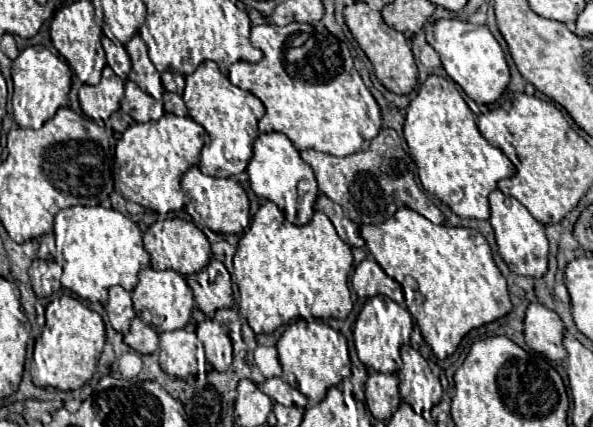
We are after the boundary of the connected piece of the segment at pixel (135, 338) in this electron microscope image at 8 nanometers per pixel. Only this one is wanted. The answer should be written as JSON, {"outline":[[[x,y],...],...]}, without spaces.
{"outline":[[[139,318],[131,322],[131,330],[125,334],[123,340],[127,346],[131,346],[139,354],[153,354],[159,350],[157,332],[149,324],[141,322]]]}

